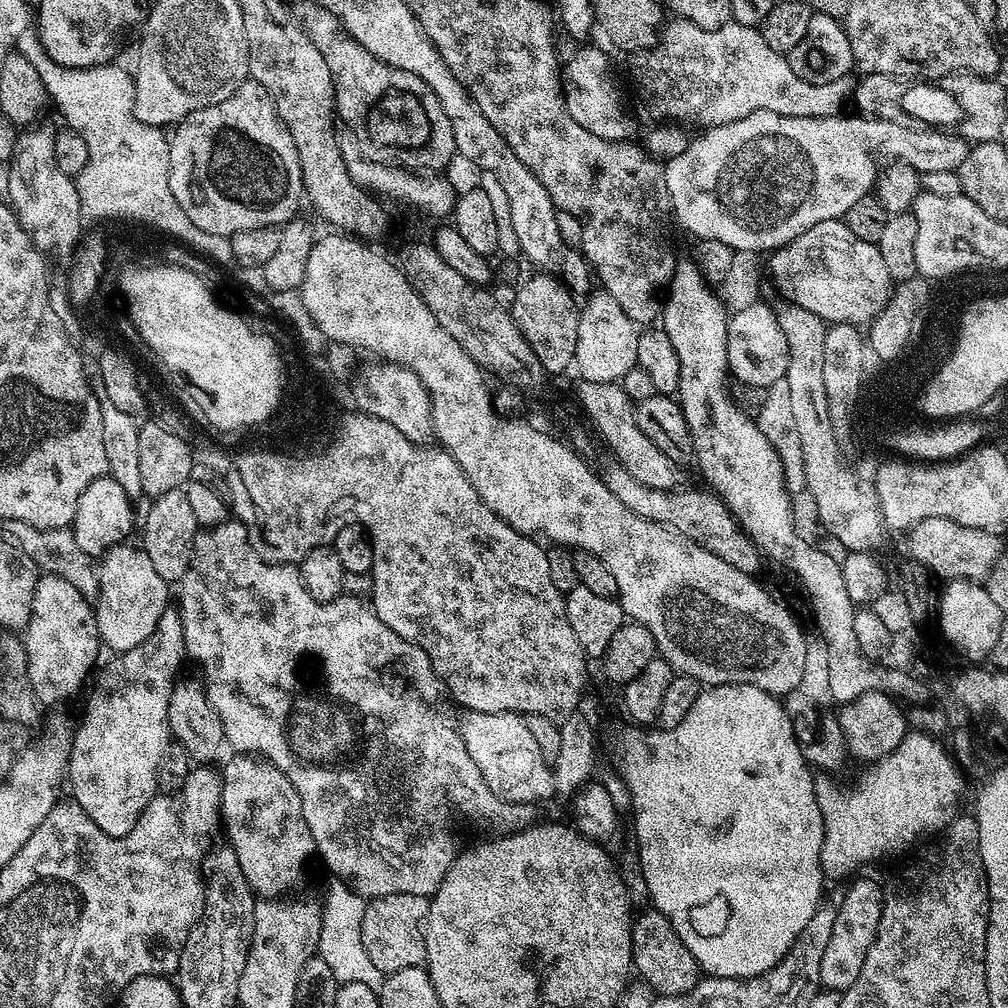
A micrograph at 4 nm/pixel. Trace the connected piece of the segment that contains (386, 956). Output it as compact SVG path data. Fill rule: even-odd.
M386 894L369 899L364 905L362 918L362 946L370 954L370 962L382 973L419 968L426 961L426 914L429 897L418 894Z

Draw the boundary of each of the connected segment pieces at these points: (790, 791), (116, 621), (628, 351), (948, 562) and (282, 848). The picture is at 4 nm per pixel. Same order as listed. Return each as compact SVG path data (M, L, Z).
M718 684L705 687L694 702L694 706L690 706L690 710L677 720L680 720L677 724L668 726L668 736L660 736L660 740L652 740L652 744L664 744L664 748L660 748L664 756L672 756L672 752L680 752L684 760L692 756L692 816L672 816L672 828L668 828L668 824L664 824L664 828L648 828L648 824L644 824L648 816L634 817L634 835L640 843L640 861L646 895L654 905L655 911L672 923L672 928L678 934L678 938L682 938L686 950L694 954L694 958L708 976L749 980L752 976L769 972L797 947L796 939L822 903L820 895L823 894L826 883L825 874L820 869L824 818L816 797L814 772L798 746L787 707L766 690L758 690L758 686Z
M123 542L113 545L98 560L100 594L94 606L96 625L98 626L101 643L107 649L108 647L112 648L113 653L116 654L136 650L137 646L154 632L158 620L170 604L170 600L168 600L169 581L163 580L161 576L152 572L154 565L150 563L150 558L145 554L143 547L136 545L135 548L130 543Z
M603 290L593 291L586 299L587 302L581 305L577 345L575 347L575 358L573 367L578 370L577 377L580 380L598 382L599 384L611 384L621 381L630 370L637 365L638 356L638 338L640 337L639 325L632 319L626 317L626 312L622 306L615 301L614 296Z
M926 518L922 522L915 524L913 528L907 529L906 532L906 536L908 536L908 552L912 555L909 557L915 563L927 568L933 577L941 576L941 581L944 582L963 579L977 582L983 581L1002 555L1000 540L996 535L995 531L986 528L967 528L950 518Z
M232 754L229 757L222 767L220 781L220 814L223 831L228 831L227 843L234 854L238 854L238 866L242 866L242 874L246 874L246 882L253 890L268 898L283 897L287 888L294 887L303 878L308 859L317 855L310 826L306 826L302 814L302 798L298 798L298 790L290 786L290 778L267 760L251 754Z

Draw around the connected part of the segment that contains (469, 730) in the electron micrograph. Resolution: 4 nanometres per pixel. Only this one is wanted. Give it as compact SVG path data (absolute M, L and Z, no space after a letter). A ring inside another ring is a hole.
M465 711L465 715L458 720L460 737L466 742L466 750L470 750L470 758L478 762L478 770L482 770L482 778L486 778L486 786L494 790L509 804L539 805L539 800L553 799L555 790L555 774L549 757L538 750L536 741L530 735L524 716L514 712L472 712Z

